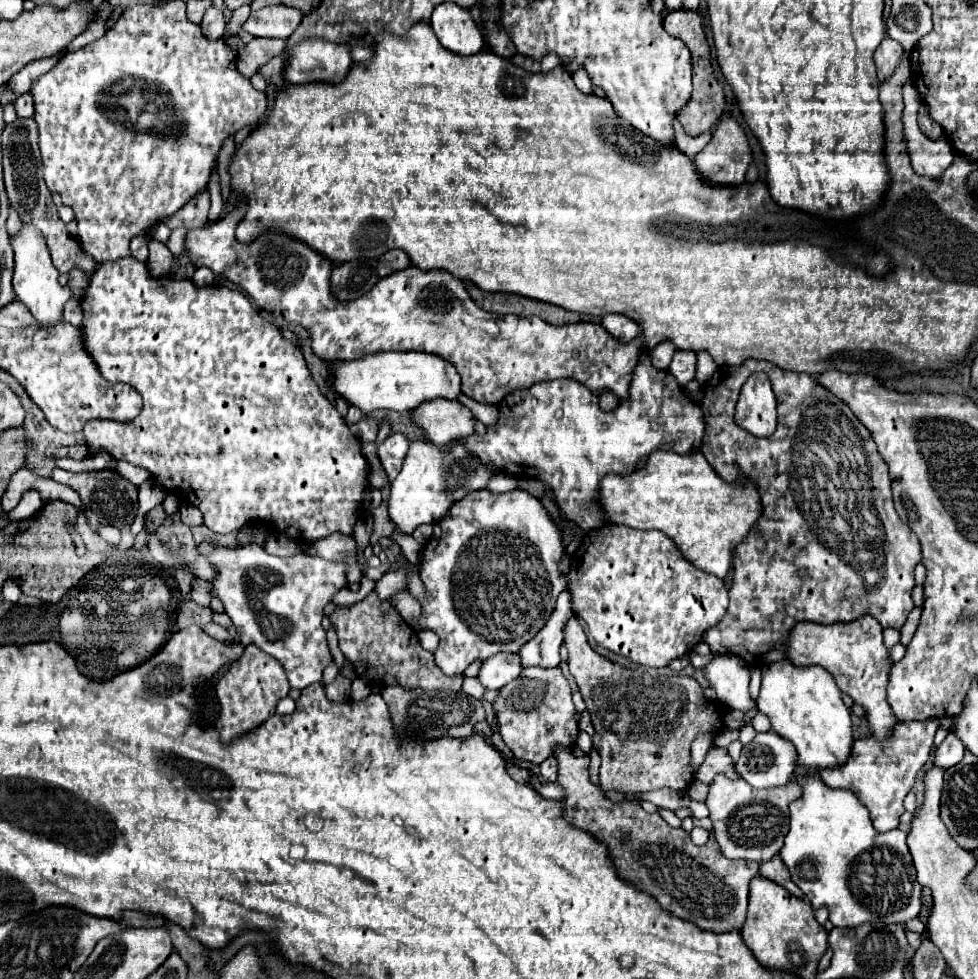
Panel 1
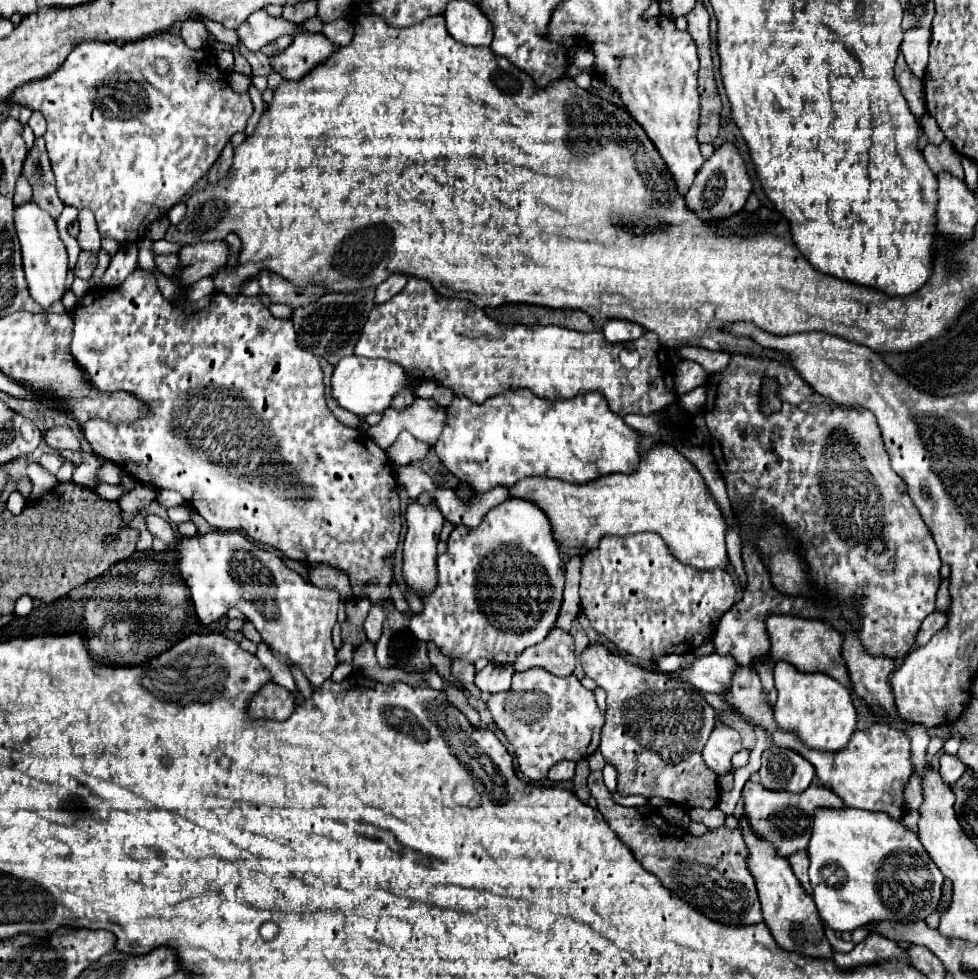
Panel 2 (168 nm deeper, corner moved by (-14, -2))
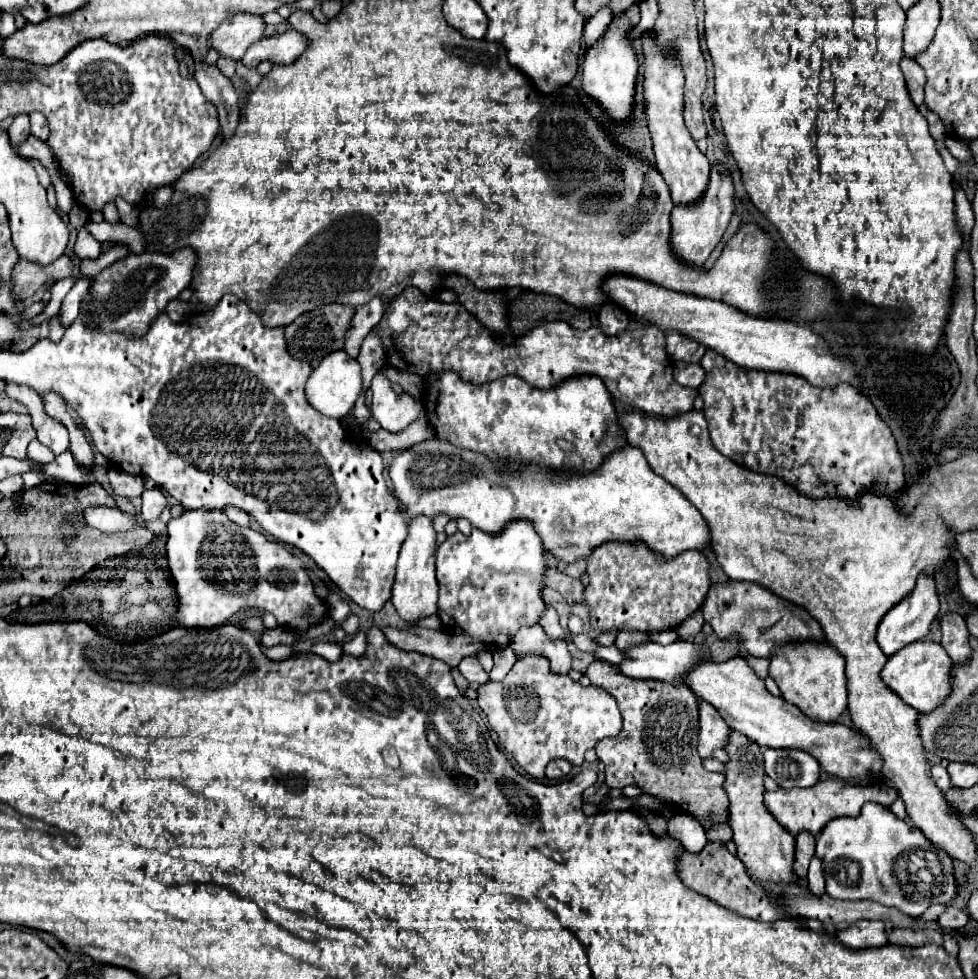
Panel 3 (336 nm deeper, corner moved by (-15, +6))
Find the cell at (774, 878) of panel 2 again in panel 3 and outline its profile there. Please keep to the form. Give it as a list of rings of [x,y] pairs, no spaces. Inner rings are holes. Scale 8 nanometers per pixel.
[[[730,730],[728,742],[724,746],[728,762],[724,768],[724,790],[728,794],[728,824],[734,832],[734,844],[738,858],[744,862],[748,872],[756,880],[776,880],[776,882],[794,882],[796,874],[792,872],[794,864],[794,836],[776,822],[776,818],[764,806],[764,758],[762,748],[756,746],[744,734]]]

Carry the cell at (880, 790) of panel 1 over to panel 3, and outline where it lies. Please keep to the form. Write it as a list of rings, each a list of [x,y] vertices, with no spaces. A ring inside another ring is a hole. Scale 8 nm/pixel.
[[[730,658],[726,662],[698,662],[694,670],[682,678],[682,682],[700,700],[710,702],[732,730],[746,734],[762,748],[800,748],[812,754],[826,772],[850,782],[862,780],[868,774],[880,778],[882,760],[878,752],[868,746],[866,738],[860,738],[856,730],[838,722],[812,722],[784,698],[772,696],[766,690],[764,680],[754,674],[744,658]]]

